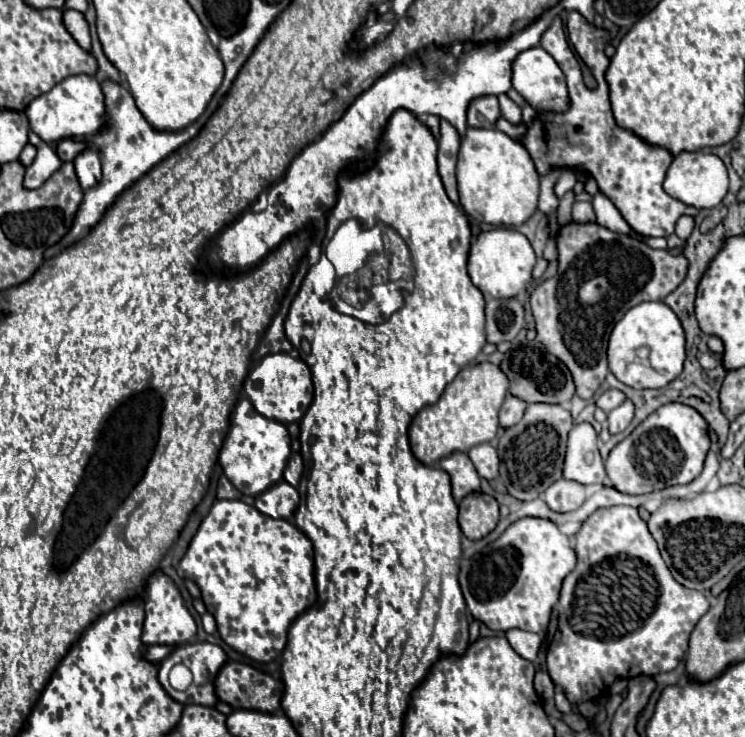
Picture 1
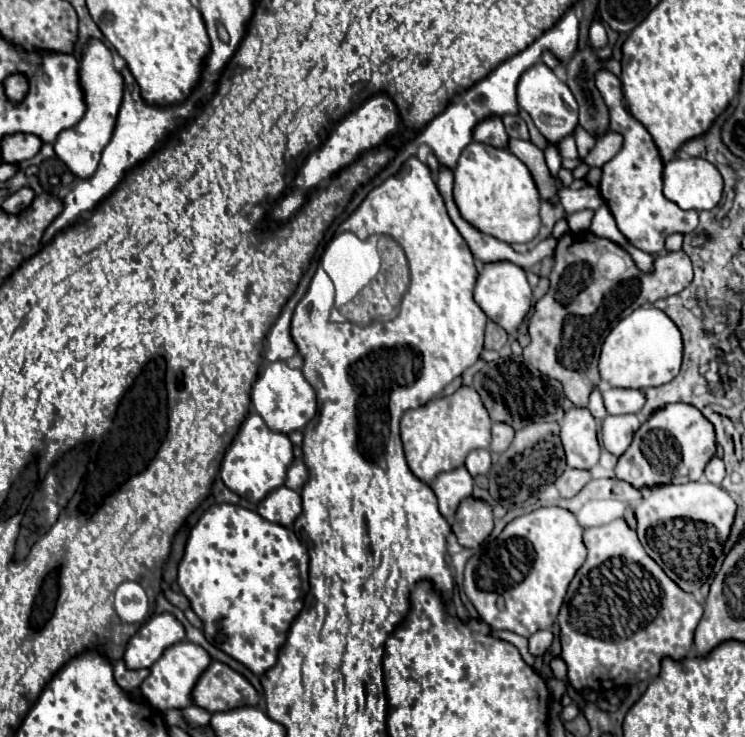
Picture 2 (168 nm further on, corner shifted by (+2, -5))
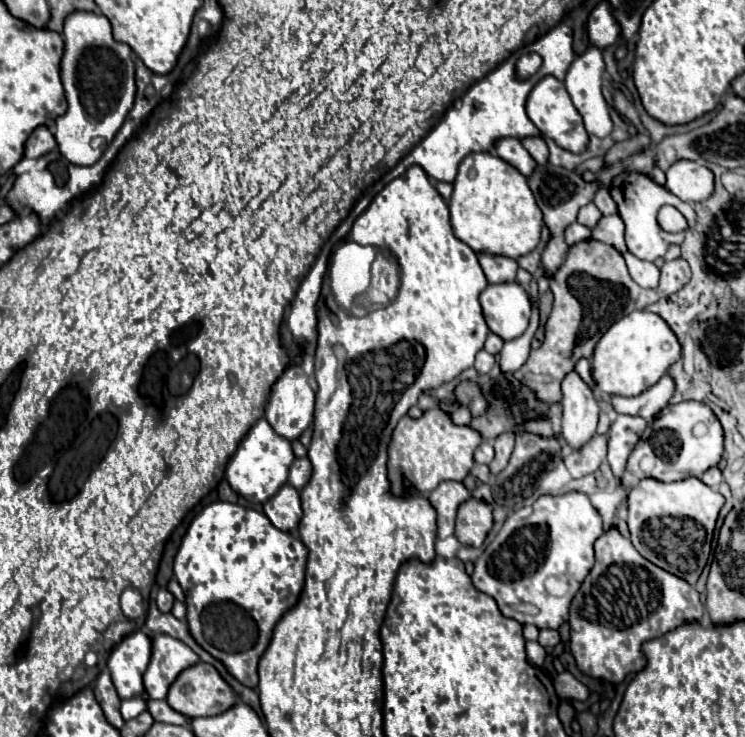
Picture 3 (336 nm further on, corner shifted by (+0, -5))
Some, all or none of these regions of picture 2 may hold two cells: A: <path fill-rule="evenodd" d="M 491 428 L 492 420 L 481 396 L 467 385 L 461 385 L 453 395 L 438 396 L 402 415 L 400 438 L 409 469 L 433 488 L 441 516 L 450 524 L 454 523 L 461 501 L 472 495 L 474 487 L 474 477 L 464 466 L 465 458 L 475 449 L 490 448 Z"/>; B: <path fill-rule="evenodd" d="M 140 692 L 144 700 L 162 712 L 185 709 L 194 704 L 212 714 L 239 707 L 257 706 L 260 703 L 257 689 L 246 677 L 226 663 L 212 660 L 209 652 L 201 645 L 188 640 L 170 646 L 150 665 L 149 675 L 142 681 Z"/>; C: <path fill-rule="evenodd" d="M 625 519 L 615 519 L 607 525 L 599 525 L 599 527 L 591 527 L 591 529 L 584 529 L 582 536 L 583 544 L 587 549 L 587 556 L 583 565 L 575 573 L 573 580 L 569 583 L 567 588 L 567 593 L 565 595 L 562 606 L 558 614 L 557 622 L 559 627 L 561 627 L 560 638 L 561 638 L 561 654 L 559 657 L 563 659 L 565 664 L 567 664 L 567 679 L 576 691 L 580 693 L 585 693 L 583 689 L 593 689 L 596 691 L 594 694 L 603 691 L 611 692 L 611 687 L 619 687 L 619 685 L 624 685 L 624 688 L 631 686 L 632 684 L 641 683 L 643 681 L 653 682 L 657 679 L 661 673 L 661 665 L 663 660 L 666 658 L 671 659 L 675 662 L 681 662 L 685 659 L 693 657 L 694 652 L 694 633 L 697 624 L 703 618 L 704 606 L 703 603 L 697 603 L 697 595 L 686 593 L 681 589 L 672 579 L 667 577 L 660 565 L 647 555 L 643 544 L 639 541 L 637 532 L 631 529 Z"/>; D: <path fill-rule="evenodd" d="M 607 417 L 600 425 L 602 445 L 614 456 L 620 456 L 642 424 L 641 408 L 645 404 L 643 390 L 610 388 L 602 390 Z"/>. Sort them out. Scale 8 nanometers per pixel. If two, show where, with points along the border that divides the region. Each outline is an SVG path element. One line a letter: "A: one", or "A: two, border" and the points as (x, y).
A: two, border (463, 466), (456, 466), (451, 470), (442, 471), (431, 484)
B: two, border (212, 660), (193, 684), (192, 701), (194, 703)
C: one
D: two, border (608, 414), (637, 413), (639, 415)

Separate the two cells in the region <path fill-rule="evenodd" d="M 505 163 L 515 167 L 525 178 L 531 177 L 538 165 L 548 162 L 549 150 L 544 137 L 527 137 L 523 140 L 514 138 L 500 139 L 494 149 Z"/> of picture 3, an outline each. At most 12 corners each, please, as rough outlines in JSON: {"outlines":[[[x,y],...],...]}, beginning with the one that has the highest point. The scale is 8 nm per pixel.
{"outlines":[[[544,137],[521,140],[538,165],[548,162],[549,150]],[[514,138],[500,139],[497,154],[525,178],[538,166],[529,151]]]}

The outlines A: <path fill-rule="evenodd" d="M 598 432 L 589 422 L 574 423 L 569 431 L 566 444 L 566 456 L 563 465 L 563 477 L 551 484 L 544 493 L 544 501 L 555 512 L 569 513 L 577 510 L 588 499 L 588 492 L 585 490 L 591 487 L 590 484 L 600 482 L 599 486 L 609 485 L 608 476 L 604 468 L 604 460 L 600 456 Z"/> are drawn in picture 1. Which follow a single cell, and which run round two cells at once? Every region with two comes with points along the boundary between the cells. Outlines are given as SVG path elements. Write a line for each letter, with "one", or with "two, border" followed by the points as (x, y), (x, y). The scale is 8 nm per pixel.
A: two, border (563, 477), (575, 479), (587, 487)

